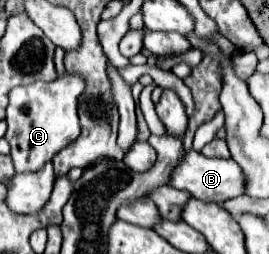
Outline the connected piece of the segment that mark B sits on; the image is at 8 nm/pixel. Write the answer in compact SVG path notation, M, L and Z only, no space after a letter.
M188 150L182 156L182 160L172 170L168 184L178 188L178 190L190 192L194 198L200 198L200 200L206 200L206 202L216 202L216 204L244 194L244 176L242 176L240 166L232 158L230 160L206 158L196 150Z

